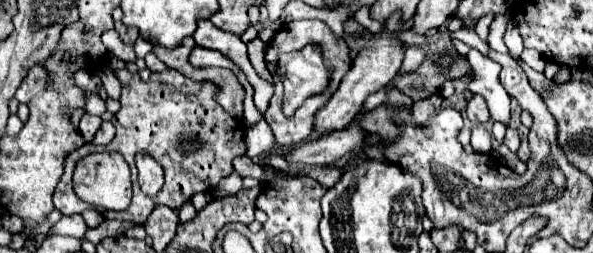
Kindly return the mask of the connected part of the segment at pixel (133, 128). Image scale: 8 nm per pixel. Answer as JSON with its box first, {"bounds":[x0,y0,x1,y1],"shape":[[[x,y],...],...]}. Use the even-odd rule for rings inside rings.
{"bounds":[53,68,245,224],"shape":[[[127,68],[115,70],[115,76],[117,80],[121,80],[121,86],[123,86],[123,92],[119,98],[121,110],[111,120],[115,126],[115,138],[107,146],[81,146],[79,150],[69,154],[65,162],[65,174],[61,182],[57,184],[55,198],[53,198],[55,208],[63,216],[81,214],[83,210],[91,208],[83,204],[79,198],[75,198],[71,176],[73,176],[75,164],[93,152],[119,152],[125,158],[129,156],[127,162],[131,166],[131,178],[133,178],[133,200],[129,208],[123,212],[109,212],[103,208],[97,208],[97,210],[105,218],[125,218],[137,224],[143,224],[157,204],[179,208],[193,194],[211,192],[223,178],[227,178],[233,172],[233,164],[231,164],[233,158],[245,154],[245,128],[237,118],[229,116],[215,102],[215,94],[217,94],[215,84],[195,82],[175,70],[153,72],[149,82],[143,82],[139,72],[129,72]],[[137,152],[151,154],[165,170],[163,190],[155,198],[145,196],[137,184],[137,170],[133,170],[133,164],[135,164],[133,158]]]}

